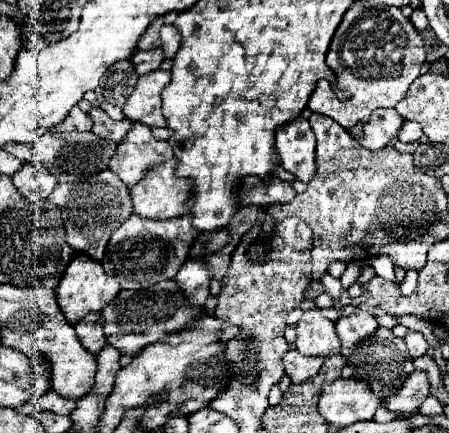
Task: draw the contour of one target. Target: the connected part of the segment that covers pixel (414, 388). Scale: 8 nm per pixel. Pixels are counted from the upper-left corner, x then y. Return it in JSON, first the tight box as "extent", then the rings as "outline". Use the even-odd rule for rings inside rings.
{"extent":[383,371,429,415],"outline":[[[415,371],[411,373],[405,383],[401,385],[401,389],[393,395],[389,395],[383,401],[383,407],[391,413],[399,413],[399,415],[411,415],[413,411],[417,411],[417,407],[427,399],[429,395],[429,385],[427,385],[427,373]]]}

